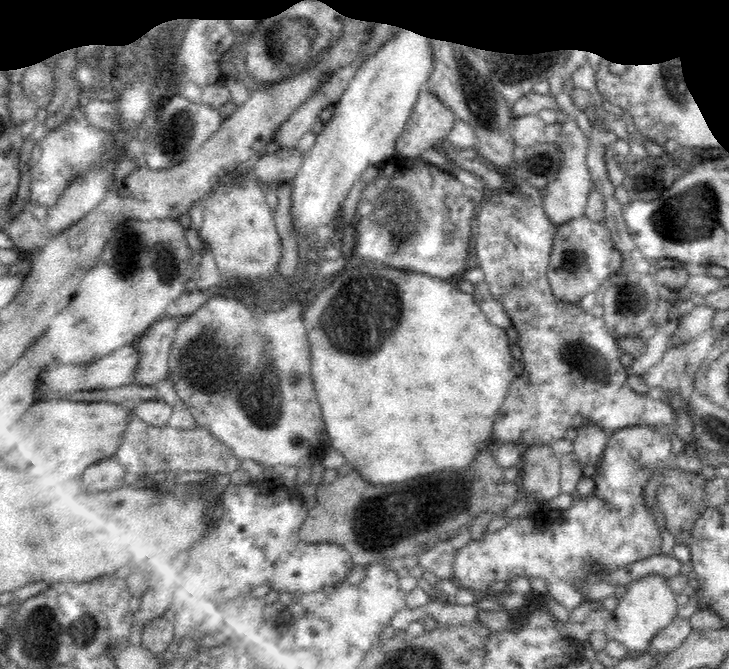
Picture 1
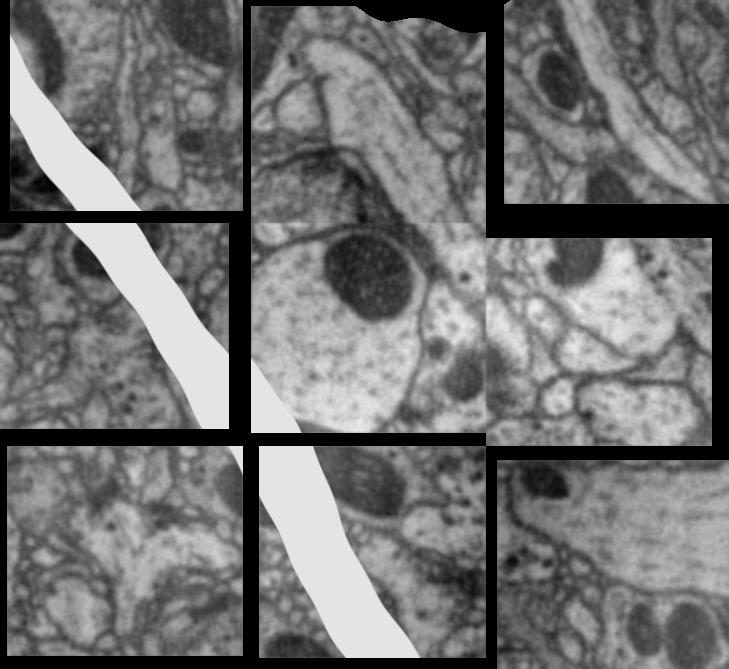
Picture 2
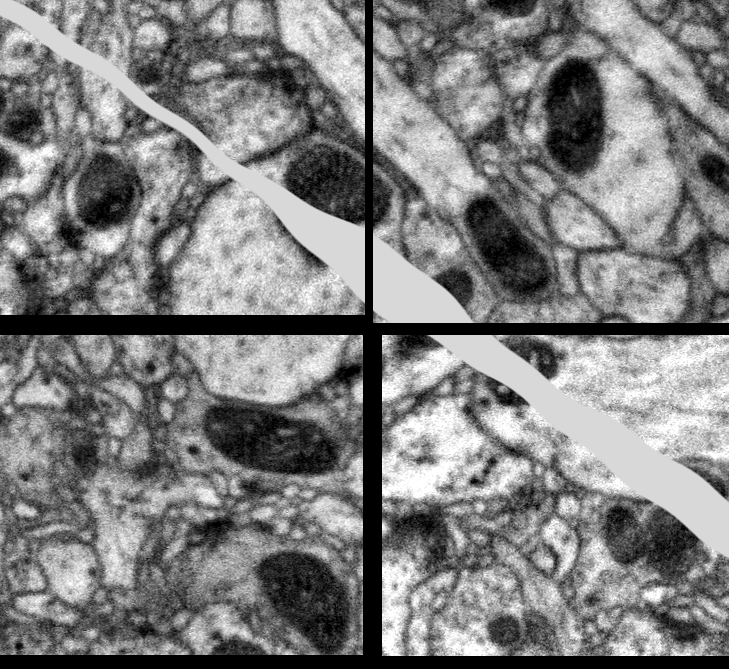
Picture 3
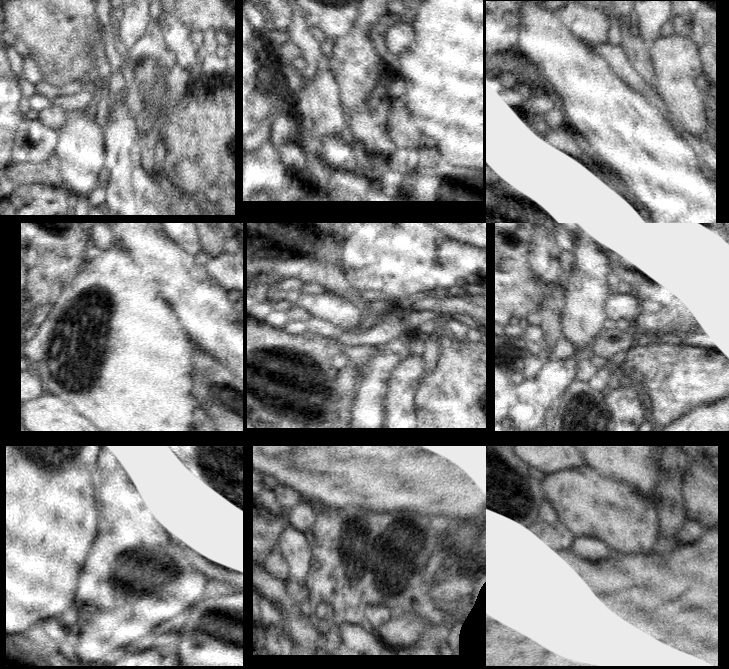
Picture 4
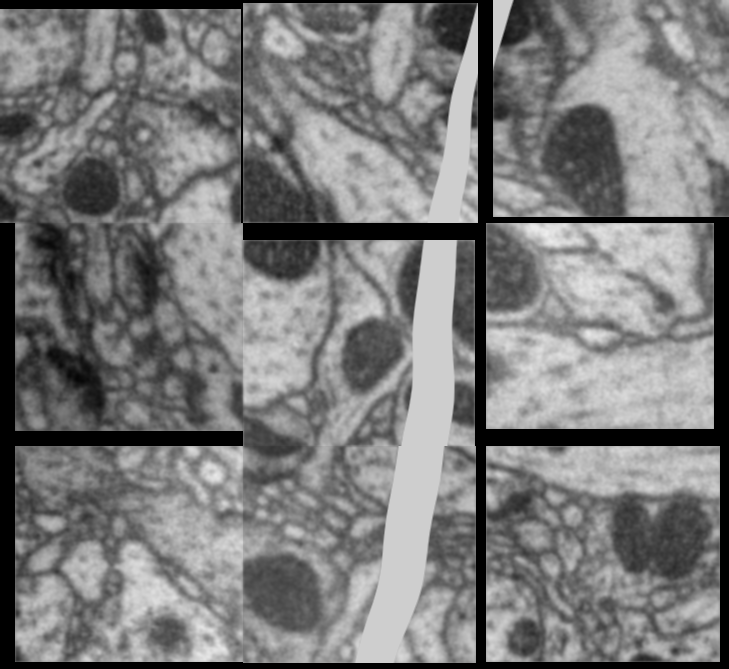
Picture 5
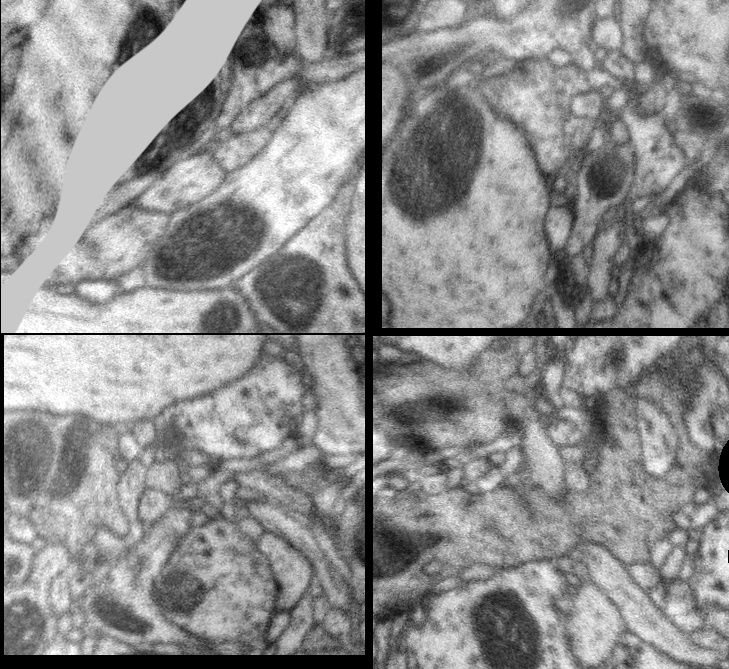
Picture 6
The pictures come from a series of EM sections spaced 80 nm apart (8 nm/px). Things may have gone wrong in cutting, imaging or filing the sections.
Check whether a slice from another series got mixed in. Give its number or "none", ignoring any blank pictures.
none

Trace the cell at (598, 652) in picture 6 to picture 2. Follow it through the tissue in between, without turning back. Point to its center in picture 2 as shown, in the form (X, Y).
(83, 616)

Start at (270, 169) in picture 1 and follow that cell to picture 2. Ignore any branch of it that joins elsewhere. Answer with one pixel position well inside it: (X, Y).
(447, 140)

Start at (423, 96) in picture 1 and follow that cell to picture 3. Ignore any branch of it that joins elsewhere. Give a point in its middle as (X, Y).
(254, 17)

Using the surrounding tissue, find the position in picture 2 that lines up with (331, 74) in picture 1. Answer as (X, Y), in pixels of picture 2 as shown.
(405, 51)

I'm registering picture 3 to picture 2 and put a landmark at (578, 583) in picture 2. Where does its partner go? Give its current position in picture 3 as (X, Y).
(556, 490)

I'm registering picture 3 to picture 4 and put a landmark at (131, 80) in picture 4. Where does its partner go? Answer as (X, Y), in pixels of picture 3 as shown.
(125, 516)

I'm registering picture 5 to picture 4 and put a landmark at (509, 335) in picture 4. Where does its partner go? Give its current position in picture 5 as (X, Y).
(22, 103)

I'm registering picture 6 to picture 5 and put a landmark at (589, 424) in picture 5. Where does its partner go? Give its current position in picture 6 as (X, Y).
(105, 357)

